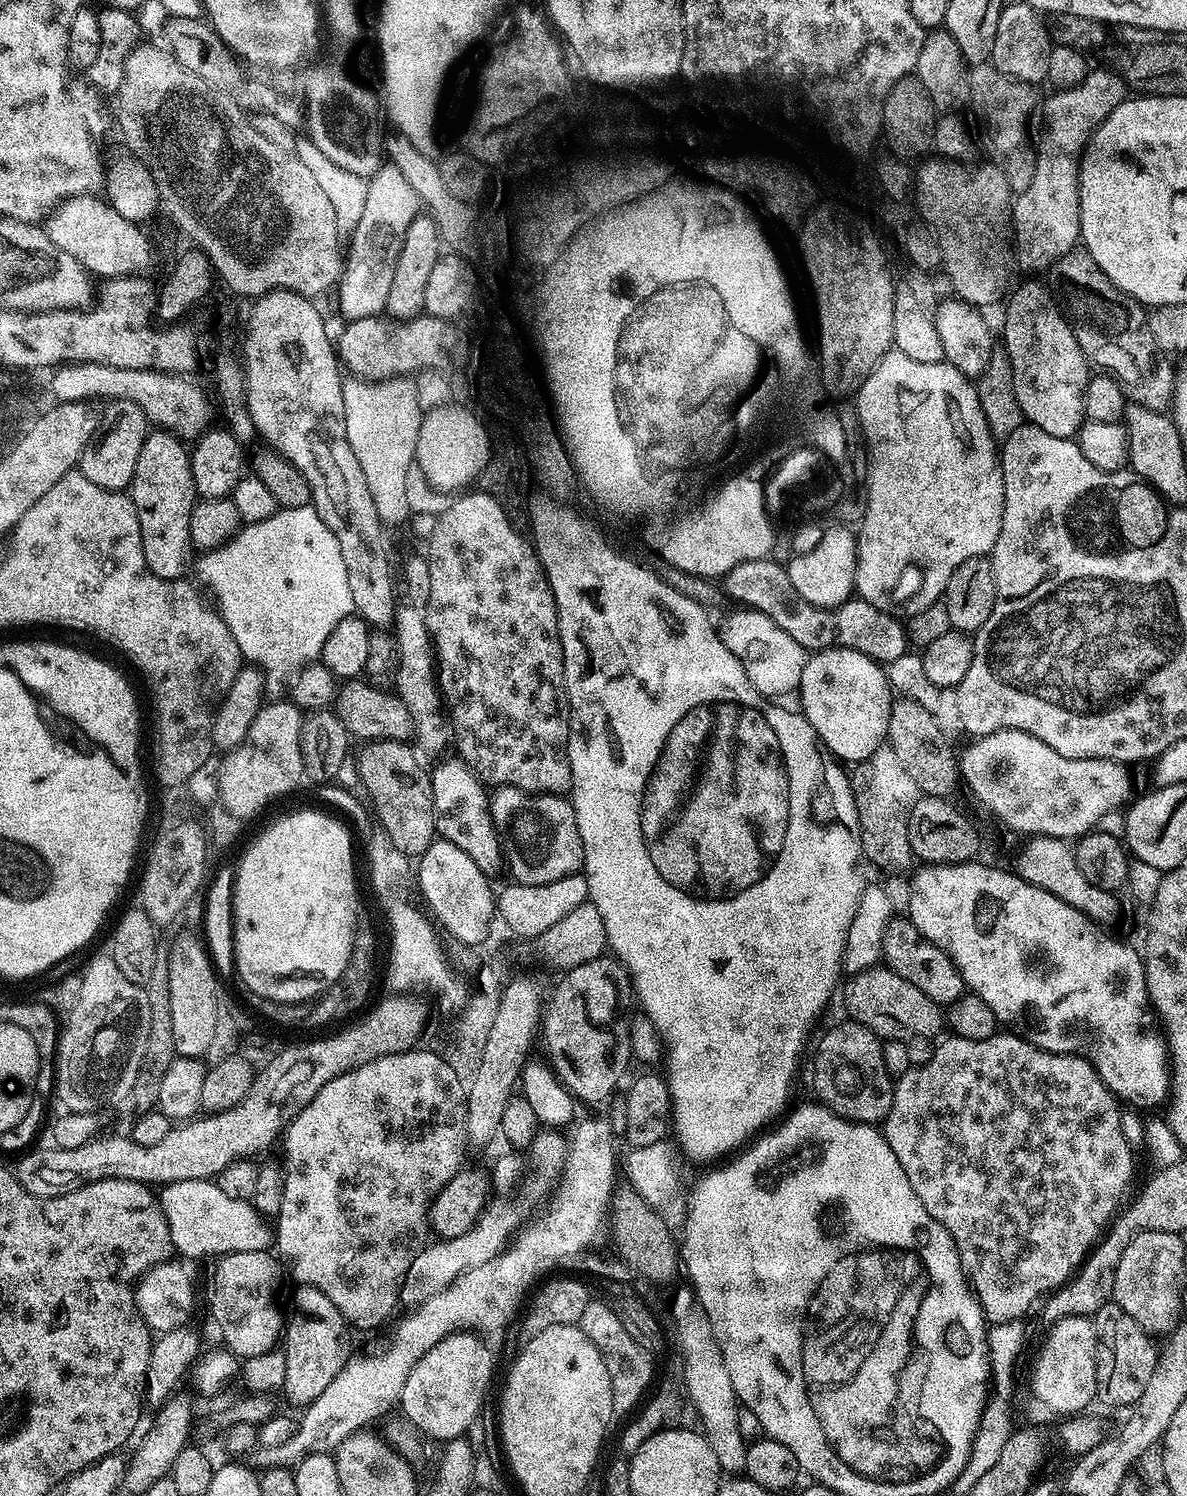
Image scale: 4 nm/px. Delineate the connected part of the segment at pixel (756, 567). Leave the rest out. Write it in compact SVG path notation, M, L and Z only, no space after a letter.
M772 559L751 560L734 566L734 570L730 570L722 578L722 591L725 597L729 601L737 600L740 603L737 605L743 606L745 609L766 614L766 618L770 618L770 622L774 622L774 626L778 626L778 630L786 630L786 634L790 634L790 638L794 638L794 642L798 642L798 646L808 649L809 653L821 652L827 648L858 650L858 654L866 654L871 660L886 666L890 662L894 662L894 658L902 658L902 654L909 651L910 645L908 637L905 635L905 625L901 621L896 621L891 616L891 611L870 606L870 602L859 598L850 598L839 608L831 610L818 608L810 602L806 602L806 598L802 598L798 594L798 590L794 590L794 582L790 582L787 567Z

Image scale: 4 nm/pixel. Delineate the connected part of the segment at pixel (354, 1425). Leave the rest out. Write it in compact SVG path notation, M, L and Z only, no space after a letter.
M604 1118L598 1120L584 1120L571 1129L572 1138L567 1141L567 1156L564 1166L558 1176L558 1187L560 1193L556 1197L551 1197L552 1205L537 1218L536 1221L525 1223L523 1227L515 1233L514 1239L490 1258L488 1262L482 1262L473 1268L467 1268L460 1276L450 1282L448 1288L441 1292L434 1293L429 1298L417 1303L411 1309L409 1316L404 1316L400 1321L395 1321L396 1329L388 1336L388 1341L381 1348L376 1348L373 1352L353 1354L342 1366L338 1378L314 1398L314 1402L303 1409L304 1417L301 1415L298 1420L298 1427L294 1438L282 1446L270 1446L269 1448L257 1446L249 1451L246 1456L246 1464L253 1470L265 1470L268 1468L290 1468L295 1470L310 1454L326 1452L335 1453L338 1445L346 1438L350 1438L356 1432L372 1426L379 1416L387 1414L391 1408L395 1409L400 1403L402 1386L406 1386L406 1378L410 1378L410 1370L427 1354L431 1348L438 1346L447 1336L453 1336L455 1332L470 1332L479 1334L481 1337L500 1336L504 1332L504 1327L516 1316L516 1311L520 1308L520 1303L525 1303L529 1295L532 1283L537 1283L536 1276L547 1277L555 1264L563 1262L567 1256L576 1256L592 1239L596 1236L596 1231L600 1228L600 1219L605 1219L610 1208L610 1201L613 1198L614 1185L612 1182L616 1176L616 1148L612 1145L614 1135Z

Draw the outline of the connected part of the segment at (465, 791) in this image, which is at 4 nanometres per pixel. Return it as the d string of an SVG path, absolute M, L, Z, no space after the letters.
M459 758L444 761L436 770L434 768L430 775L439 839L454 842L458 850L470 854L474 866L478 866L478 870L482 870L485 876L495 877L495 872L499 868L503 869L506 861L504 849L500 847L500 835L492 825L492 806L485 785Z

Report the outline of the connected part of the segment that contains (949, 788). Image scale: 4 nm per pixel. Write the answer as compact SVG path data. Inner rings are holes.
M897 699L892 705L886 744L898 758L901 771L912 780L917 789L921 788L919 791L923 795L948 798L953 795L951 792L956 788L956 775L959 774L960 768L956 765L956 756L952 753L952 748L948 745L948 740L944 737L944 732L936 719L937 717L930 710L922 710L918 702Z

